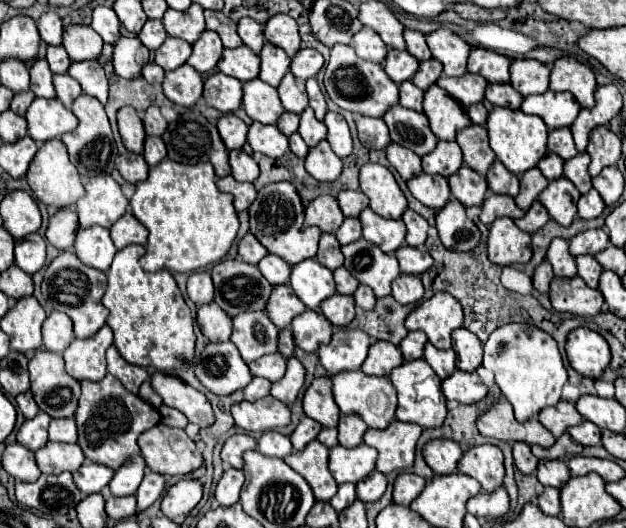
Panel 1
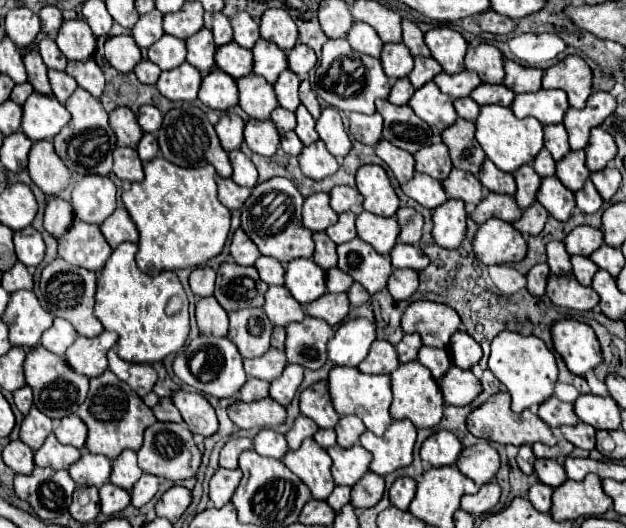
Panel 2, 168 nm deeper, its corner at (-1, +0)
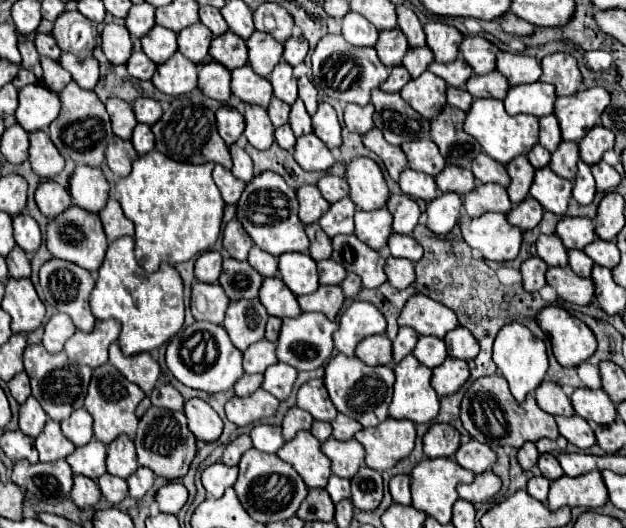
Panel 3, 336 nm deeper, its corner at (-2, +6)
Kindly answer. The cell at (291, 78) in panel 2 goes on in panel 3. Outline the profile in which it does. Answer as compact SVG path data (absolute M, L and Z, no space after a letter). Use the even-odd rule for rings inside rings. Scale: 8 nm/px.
M281 60L275 66L269 80L271 80L273 92L279 100L283 100L287 104L293 104L297 100L297 78L293 76L293 68L285 60Z

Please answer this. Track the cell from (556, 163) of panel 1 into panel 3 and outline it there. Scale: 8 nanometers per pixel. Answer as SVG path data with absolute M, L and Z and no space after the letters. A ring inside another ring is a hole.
M535 144L527 154L527 160L533 164L533 168L545 168L551 160L551 154L541 144Z

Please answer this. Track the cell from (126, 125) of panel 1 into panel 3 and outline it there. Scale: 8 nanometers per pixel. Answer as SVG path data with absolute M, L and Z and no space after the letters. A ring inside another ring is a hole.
M119 98L107 100L105 106L107 106L107 112L111 116L115 136L119 136L123 140L131 140L133 128L137 126L137 118L135 118L131 106L125 100L119 100Z

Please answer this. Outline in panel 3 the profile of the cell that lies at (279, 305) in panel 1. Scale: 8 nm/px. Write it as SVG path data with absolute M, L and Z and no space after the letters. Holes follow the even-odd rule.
M279 276L263 278L263 286L259 290L259 300L271 316L279 316L279 318L293 316L295 318L301 314L297 296L285 286L285 282Z

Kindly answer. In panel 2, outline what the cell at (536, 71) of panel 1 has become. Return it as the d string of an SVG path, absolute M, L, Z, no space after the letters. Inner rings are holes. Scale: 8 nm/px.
M504 60L504 70L506 70L504 86L514 90L516 94L536 92L536 90L542 88L542 76L544 76L544 72L538 70L538 68L520 66L514 60Z

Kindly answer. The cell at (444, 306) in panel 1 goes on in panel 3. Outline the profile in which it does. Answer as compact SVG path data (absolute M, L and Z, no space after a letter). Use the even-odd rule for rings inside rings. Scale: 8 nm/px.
M417 294L407 300L399 316L399 326L411 326L417 334L431 334L445 338L447 332L459 326L457 316L451 308L441 302L435 302L423 294Z

